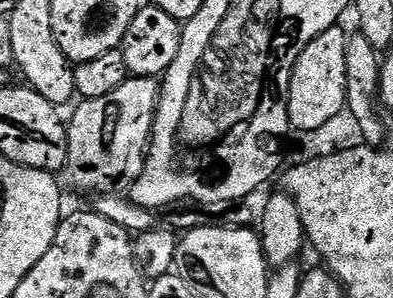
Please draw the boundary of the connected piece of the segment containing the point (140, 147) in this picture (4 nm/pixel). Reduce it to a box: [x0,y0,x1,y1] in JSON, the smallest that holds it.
[66,76,161,196]

